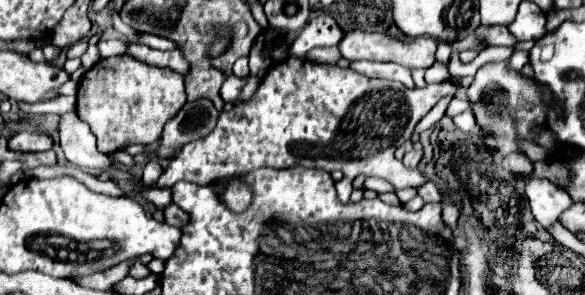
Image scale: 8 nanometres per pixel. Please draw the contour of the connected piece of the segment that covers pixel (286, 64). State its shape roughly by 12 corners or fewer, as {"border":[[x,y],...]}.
{"border":[[288,57],[154,183],[260,167],[426,183],[394,159],[450,81]]}

